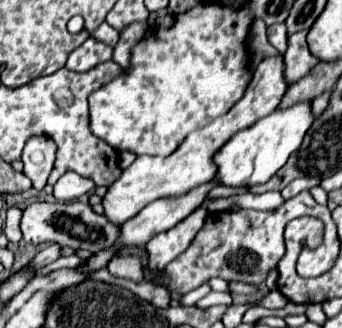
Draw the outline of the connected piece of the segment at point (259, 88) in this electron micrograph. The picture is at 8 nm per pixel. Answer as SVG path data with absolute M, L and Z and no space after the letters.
M281 56L265 58L257 66L253 80L247 86L243 98L235 102L229 112L221 114L205 128L191 132L171 156L137 156L137 160L127 170L123 170L121 178L113 182L107 188L107 194L103 196L103 208L105 208L107 220L119 226L129 218L137 216L143 206L159 198L183 196L183 192L189 192L199 184L207 184L215 176L215 164L211 164L211 152L217 152L235 132L245 130L247 126L275 112L285 90L287 90L287 84L283 80L283 58Z

